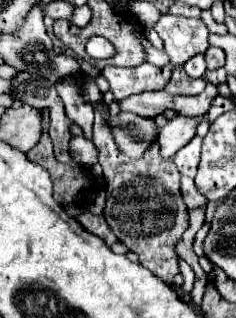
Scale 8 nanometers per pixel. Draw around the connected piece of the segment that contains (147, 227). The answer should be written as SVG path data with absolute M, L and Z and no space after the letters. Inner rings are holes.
M98 103L94 113L96 119L92 129L92 143L100 151L100 165L108 181L104 217L120 243L134 251L146 269L150 269L162 281L172 283L174 275L178 273L176 243L188 229L188 211L180 195L180 173L176 171L172 159L160 159L156 143L150 145L138 159L124 155L114 143L112 127L106 121L106 105Z

